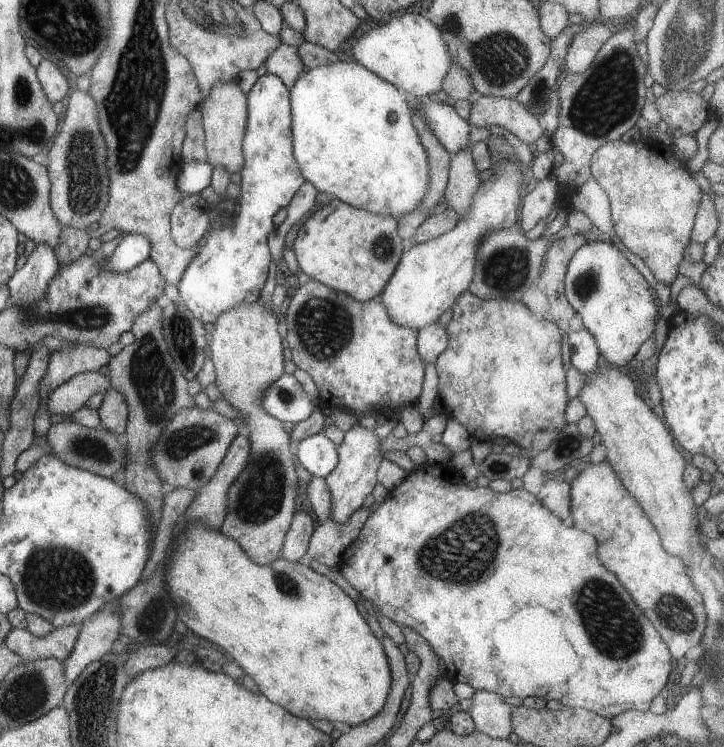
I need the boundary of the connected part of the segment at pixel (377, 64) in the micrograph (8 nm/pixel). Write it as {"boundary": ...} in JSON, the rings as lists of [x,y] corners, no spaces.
{"boundary":[[[417,13],[398,15],[396,18],[391,18],[389,22],[385,22],[383,26],[369,30],[361,38],[355,40],[350,54],[350,60],[355,60],[363,68],[375,73],[379,78],[411,97],[427,97],[427,94],[437,93],[441,90],[443,77],[451,64],[445,41],[442,39],[439,29],[433,22]]]}

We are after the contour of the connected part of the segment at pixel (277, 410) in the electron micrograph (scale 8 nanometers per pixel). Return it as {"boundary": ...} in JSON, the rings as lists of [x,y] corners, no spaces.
{"boundary":[[[283,374],[274,380],[263,391],[260,403],[269,416],[291,424],[305,420],[315,408],[301,384],[290,374]]]}

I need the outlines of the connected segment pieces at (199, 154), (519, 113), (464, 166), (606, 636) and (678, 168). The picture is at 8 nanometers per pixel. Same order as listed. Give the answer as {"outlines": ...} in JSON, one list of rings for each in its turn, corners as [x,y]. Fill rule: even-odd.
{"outlines":[[[[193,110],[189,112],[183,129],[184,137],[180,153],[184,162],[207,162],[201,111]]],[[[480,95],[470,105],[466,121],[471,126],[505,128],[526,145],[533,144],[542,134],[543,128],[535,116],[514,98]]],[[[465,147],[462,151],[456,152],[454,155],[450,155],[446,187],[444,188],[442,196],[444,198],[444,202],[447,204],[446,208],[453,209],[453,212],[458,214],[459,218],[466,216],[472,201],[472,196],[480,186],[481,181],[477,178],[477,173],[478,170],[474,167],[470,147]]],[[[426,466],[411,471],[387,497],[375,506],[375,510],[366,518],[355,540],[341,553],[337,568],[342,577],[354,588],[368,605],[369,610],[377,611],[397,626],[409,627],[421,635],[432,648],[436,656],[445,665],[444,675],[452,683],[464,682],[473,690],[486,690],[502,697],[539,696],[543,700],[559,700],[563,708],[579,707],[606,719],[612,719],[627,709],[645,712],[653,697],[665,686],[671,672],[671,656],[667,645],[657,636],[651,622],[639,612],[631,596],[617,582],[617,578],[607,572],[599,562],[599,546],[595,546],[595,536],[587,536],[575,528],[575,524],[565,526],[552,515],[535,495],[525,490],[510,489],[507,493],[496,493],[489,487],[468,488],[454,472],[431,472]],[[485,562],[491,566],[491,576],[485,578]]],[[[619,138],[595,149],[590,158],[590,173],[608,196],[612,227],[621,244],[644,262],[653,280],[670,286],[678,275],[678,262],[684,259],[682,252],[690,241],[694,216],[702,195],[685,161],[676,160],[672,146],[659,141],[639,138],[625,143]]]]}

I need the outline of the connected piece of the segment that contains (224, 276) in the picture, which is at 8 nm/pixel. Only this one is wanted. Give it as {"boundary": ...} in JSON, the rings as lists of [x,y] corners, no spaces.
{"boundary":[[[265,74],[263,76],[257,77],[257,80],[253,83],[253,86],[249,89],[249,92],[246,93],[246,125],[245,132],[242,138],[242,153],[244,156],[244,161],[242,164],[242,169],[239,172],[240,176],[240,194],[238,196],[238,206],[239,209],[235,212],[234,215],[230,216],[231,224],[226,226],[211,226],[213,229],[209,230],[208,233],[204,234],[204,237],[201,237],[196,244],[195,254],[192,256],[192,259],[189,260],[188,265],[185,267],[179,282],[176,284],[175,289],[177,290],[179,301],[182,302],[192,313],[197,320],[200,320],[203,324],[205,322],[210,322],[214,324],[217,320],[217,317],[226,310],[233,308],[235,305],[238,305],[240,302],[252,303],[255,302],[259,296],[259,290],[263,286],[265,280],[267,280],[267,266],[269,266],[270,255],[269,250],[267,249],[267,234],[269,234],[273,229],[273,218],[274,214],[279,210],[279,208],[286,207],[289,200],[295,191],[303,184],[304,176],[299,170],[298,164],[296,163],[295,157],[292,153],[292,134],[290,131],[290,98],[288,93],[288,88],[285,88],[285,85],[277,78],[277,76],[272,74]]]}

